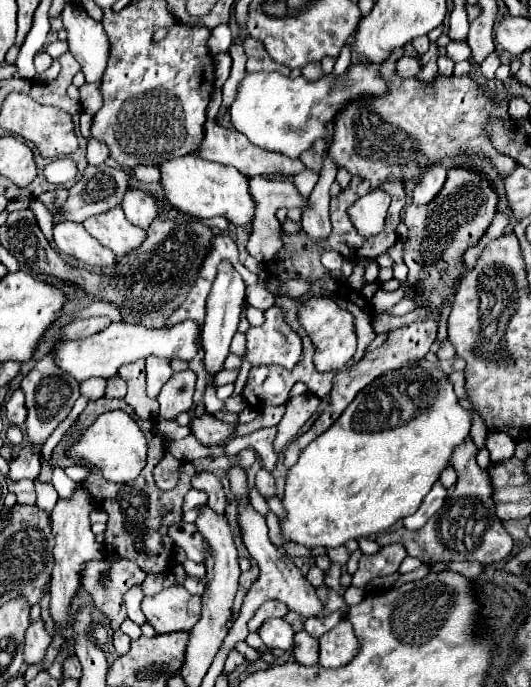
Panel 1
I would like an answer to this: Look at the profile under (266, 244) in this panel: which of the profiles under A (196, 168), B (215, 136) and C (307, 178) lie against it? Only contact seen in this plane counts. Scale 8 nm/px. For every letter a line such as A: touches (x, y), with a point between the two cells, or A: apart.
A: touches (252, 200)
B: touches (269, 177)
C: touches (297, 189)

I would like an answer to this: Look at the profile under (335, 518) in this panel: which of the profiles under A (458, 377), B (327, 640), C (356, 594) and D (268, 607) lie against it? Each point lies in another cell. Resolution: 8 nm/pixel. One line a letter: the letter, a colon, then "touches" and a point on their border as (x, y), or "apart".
A: touches (453, 387)
B: apart
C: apart
D: apart

